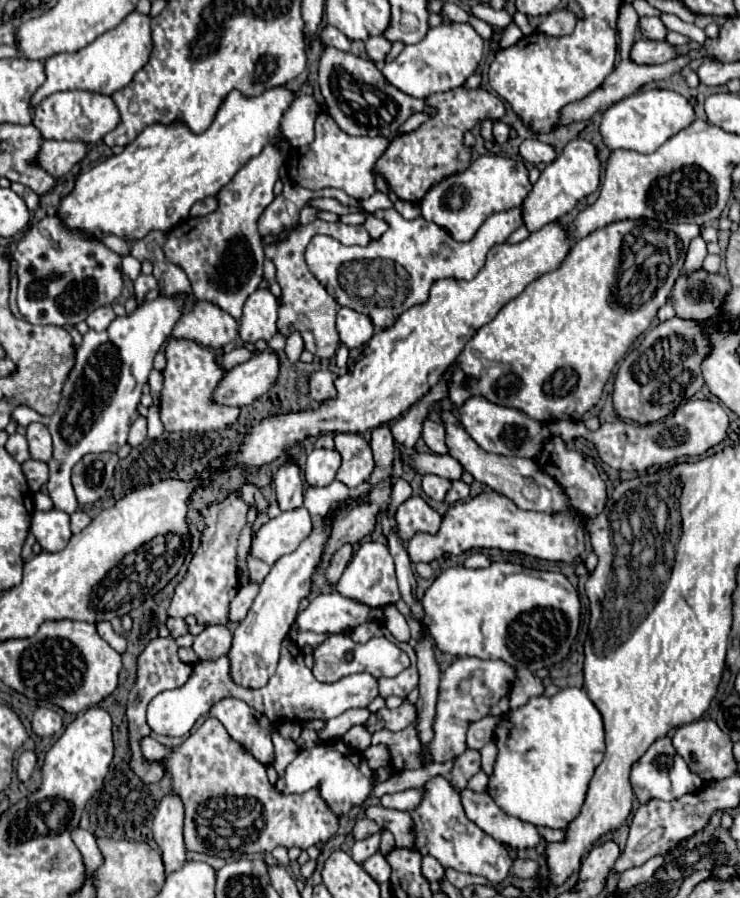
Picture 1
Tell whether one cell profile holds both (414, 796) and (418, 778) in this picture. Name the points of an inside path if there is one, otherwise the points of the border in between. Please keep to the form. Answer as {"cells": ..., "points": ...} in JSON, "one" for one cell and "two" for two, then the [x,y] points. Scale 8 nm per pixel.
{"cells":"two","points":[[380,798],[388,793],[393,794],[401,791],[406,791],[407,789],[423,787]]}

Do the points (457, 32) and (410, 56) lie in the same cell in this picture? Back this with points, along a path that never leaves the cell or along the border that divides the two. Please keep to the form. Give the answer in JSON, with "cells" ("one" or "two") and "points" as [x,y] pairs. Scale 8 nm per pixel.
{"cells":"one","points":[[431,44]]}

